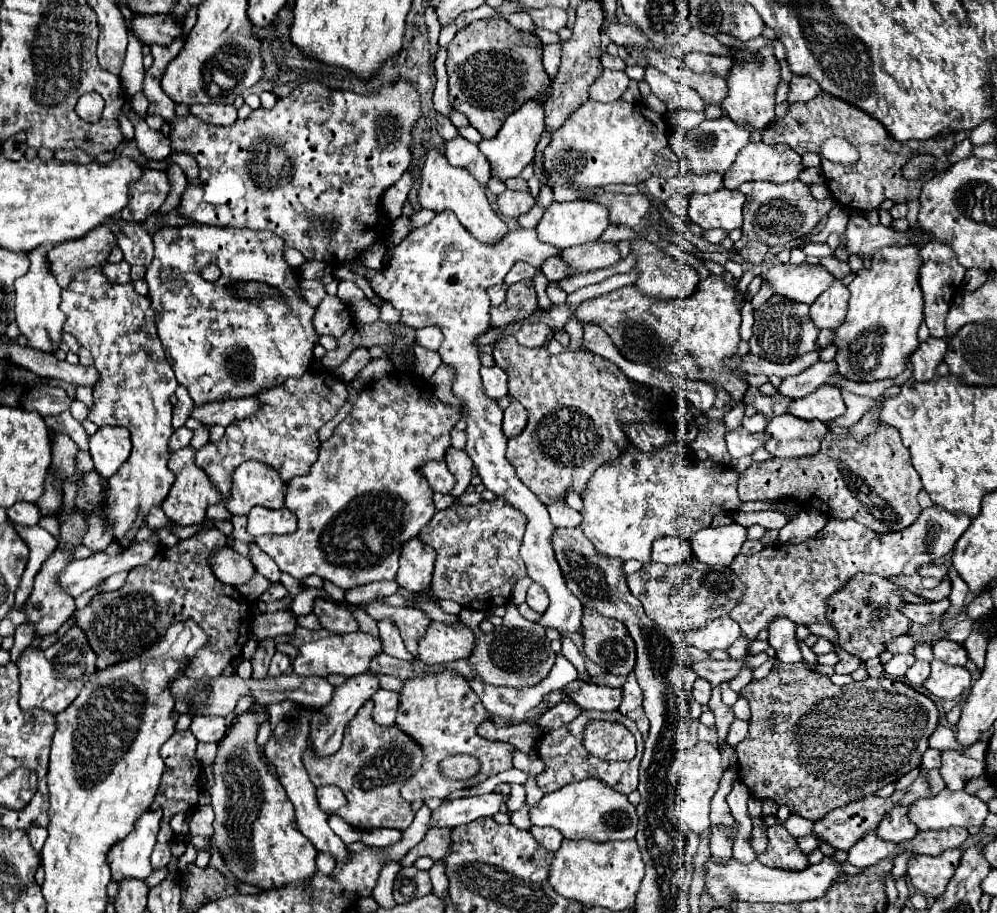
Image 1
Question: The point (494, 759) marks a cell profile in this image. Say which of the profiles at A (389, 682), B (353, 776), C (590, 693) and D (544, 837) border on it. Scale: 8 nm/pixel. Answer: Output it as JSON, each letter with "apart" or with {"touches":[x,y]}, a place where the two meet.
{"A":{"touches":[402,686]},"B":{"touches":[420,765]},"C":"apart","D":"apart"}

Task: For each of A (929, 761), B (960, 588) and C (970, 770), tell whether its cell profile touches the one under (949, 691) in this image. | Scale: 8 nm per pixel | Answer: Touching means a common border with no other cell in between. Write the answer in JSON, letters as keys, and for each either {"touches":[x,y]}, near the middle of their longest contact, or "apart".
{"A":"apart","B":"apart","C":"apart"}

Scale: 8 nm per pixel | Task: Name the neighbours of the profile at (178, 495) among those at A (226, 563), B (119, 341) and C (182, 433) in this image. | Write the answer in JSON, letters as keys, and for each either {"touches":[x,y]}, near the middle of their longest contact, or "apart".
{"A":"apart","B":{"touches":[173,479]},"C":{"touches":[180,448]}}

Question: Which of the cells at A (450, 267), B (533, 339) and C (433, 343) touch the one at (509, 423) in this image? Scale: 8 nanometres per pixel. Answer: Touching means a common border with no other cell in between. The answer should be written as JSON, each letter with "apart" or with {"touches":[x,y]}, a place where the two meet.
{"A":{"touches":[501,427]},"B":"apart","C":"apart"}

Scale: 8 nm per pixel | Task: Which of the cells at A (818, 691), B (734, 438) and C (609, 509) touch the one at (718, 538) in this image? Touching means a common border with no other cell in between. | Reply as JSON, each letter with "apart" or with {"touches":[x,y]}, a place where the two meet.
{"A":"apart","B":"apart","C":{"touches":[697,530]}}

